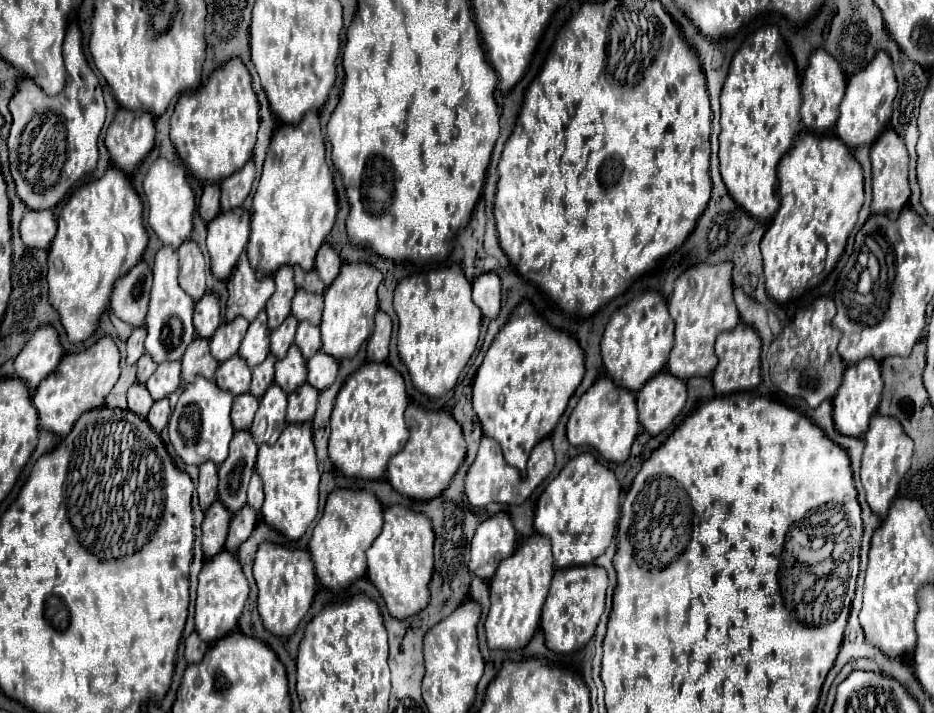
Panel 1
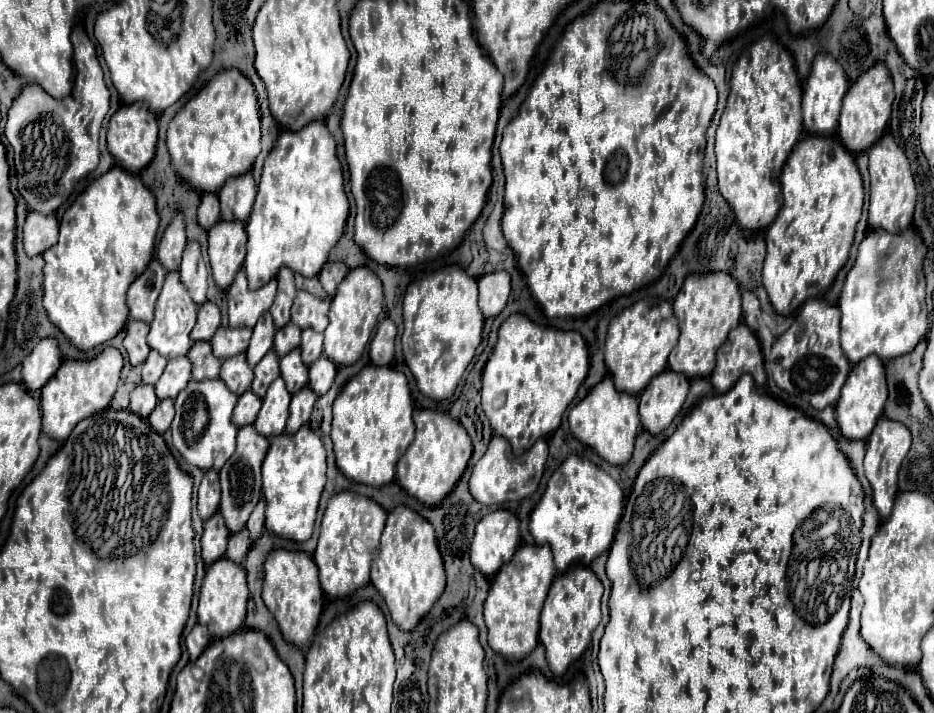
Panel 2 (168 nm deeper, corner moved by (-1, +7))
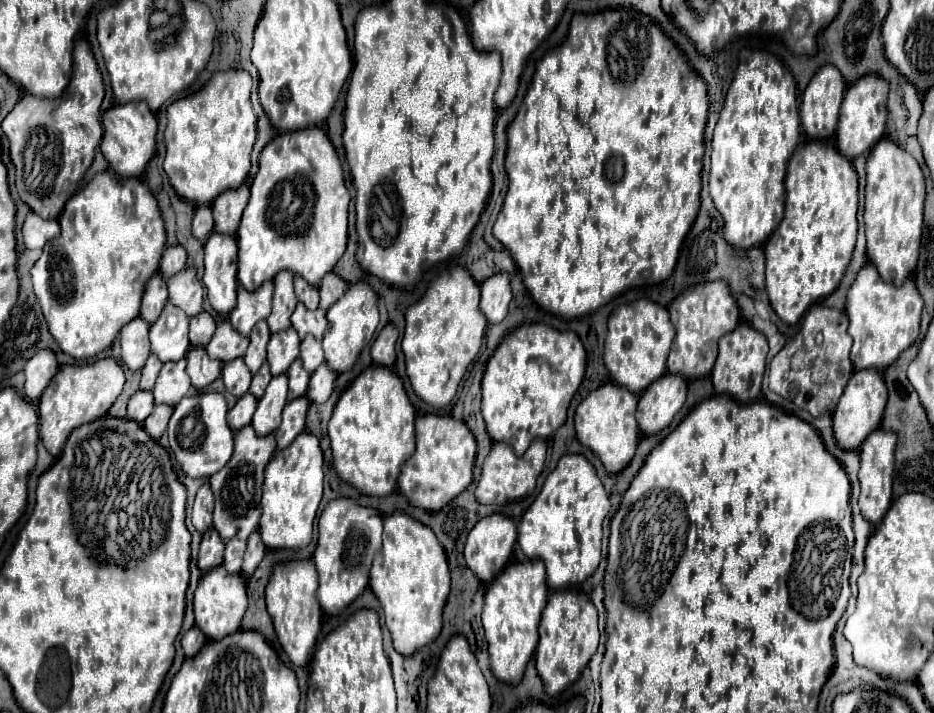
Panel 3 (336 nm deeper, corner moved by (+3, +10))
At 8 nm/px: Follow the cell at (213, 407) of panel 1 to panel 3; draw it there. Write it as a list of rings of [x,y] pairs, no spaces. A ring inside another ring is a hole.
[[[202,393],[196,397],[184,397],[176,407],[168,423],[168,441],[172,453],[188,477],[210,477],[220,471],[232,457],[234,433],[226,423],[226,399],[220,393]]]

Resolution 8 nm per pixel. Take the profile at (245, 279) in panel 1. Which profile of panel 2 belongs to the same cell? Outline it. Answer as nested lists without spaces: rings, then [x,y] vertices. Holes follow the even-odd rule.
[[[240,268],[234,276],[234,282],[226,290],[228,296],[228,318],[230,326],[248,326],[254,328],[256,320],[270,308],[276,296],[276,280],[272,278],[258,290],[250,290],[246,274]]]

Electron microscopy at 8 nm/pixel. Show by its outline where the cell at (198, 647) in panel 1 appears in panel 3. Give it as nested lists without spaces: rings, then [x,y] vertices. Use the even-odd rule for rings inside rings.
[[[192,627],[182,637],[182,649],[184,649],[186,657],[194,657],[204,647],[204,643],[206,643],[206,637],[198,627]]]

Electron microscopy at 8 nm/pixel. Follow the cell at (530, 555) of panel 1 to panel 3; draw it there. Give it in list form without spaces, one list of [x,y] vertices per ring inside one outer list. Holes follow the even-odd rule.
[[[524,561],[508,565],[488,587],[484,597],[482,625],[488,641],[490,669],[496,679],[518,685],[528,661],[538,645],[538,623],[548,601],[546,569],[542,561]]]

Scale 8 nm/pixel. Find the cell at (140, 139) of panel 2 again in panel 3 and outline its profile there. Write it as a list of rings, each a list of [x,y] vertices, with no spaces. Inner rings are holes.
[[[132,101],[124,105],[112,105],[104,115],[102,115],[102,125],[104,125],[104,135],[100,141],[102,155],[106,157],[108,165],[118,171],[122,177],[142,177],[150,157],[156,151],[156,117],[148,109],[146,101]]]

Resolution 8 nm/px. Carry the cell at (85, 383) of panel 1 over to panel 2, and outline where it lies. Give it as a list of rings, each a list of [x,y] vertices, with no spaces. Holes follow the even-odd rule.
[[[104,348],[92,360],[64,360],[58,372],[40,390],[42,432],[58,442],[64,442],[80,420],[108,408],[116,392],[122,368],[124,360],[116,348]]]

